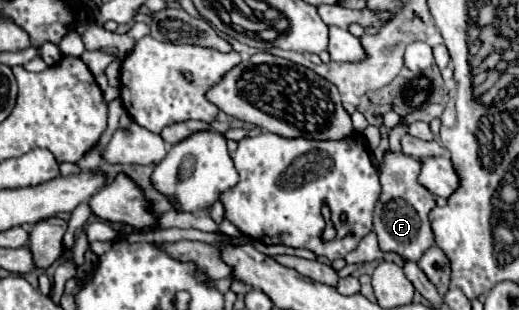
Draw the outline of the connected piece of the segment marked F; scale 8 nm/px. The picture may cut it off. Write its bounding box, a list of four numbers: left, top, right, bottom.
[373,149,437,261]

